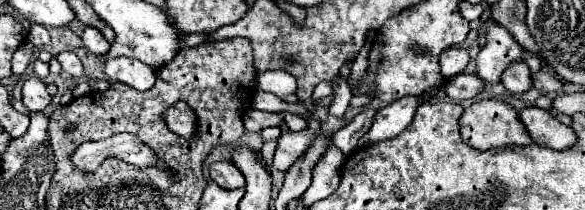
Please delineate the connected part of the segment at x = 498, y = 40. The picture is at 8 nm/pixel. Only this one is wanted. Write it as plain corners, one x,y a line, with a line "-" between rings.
496,22
488,24
486,46
478,52
476,58
476,74
486,84
498,84
502,70
508,68
510,62
522,60
520,44

